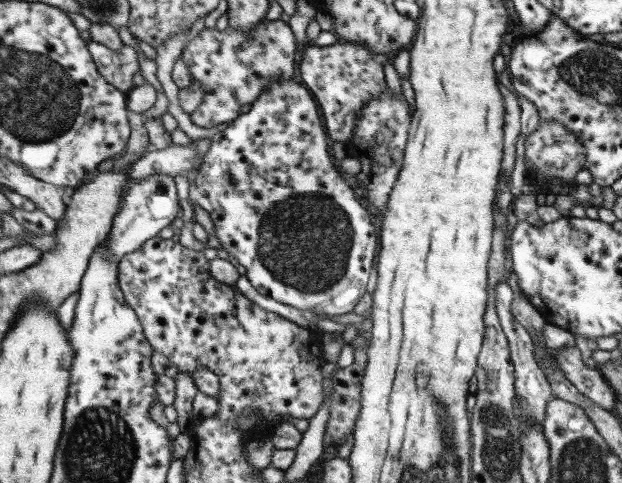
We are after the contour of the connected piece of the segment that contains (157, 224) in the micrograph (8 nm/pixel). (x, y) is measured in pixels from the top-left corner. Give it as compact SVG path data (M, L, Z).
M152 174L138 184L132 184L123 195L120 210L108 235L108 257L118 262L124 255L156 237L162 228L172 224L181 214L178 200L177 186L170 174Z

